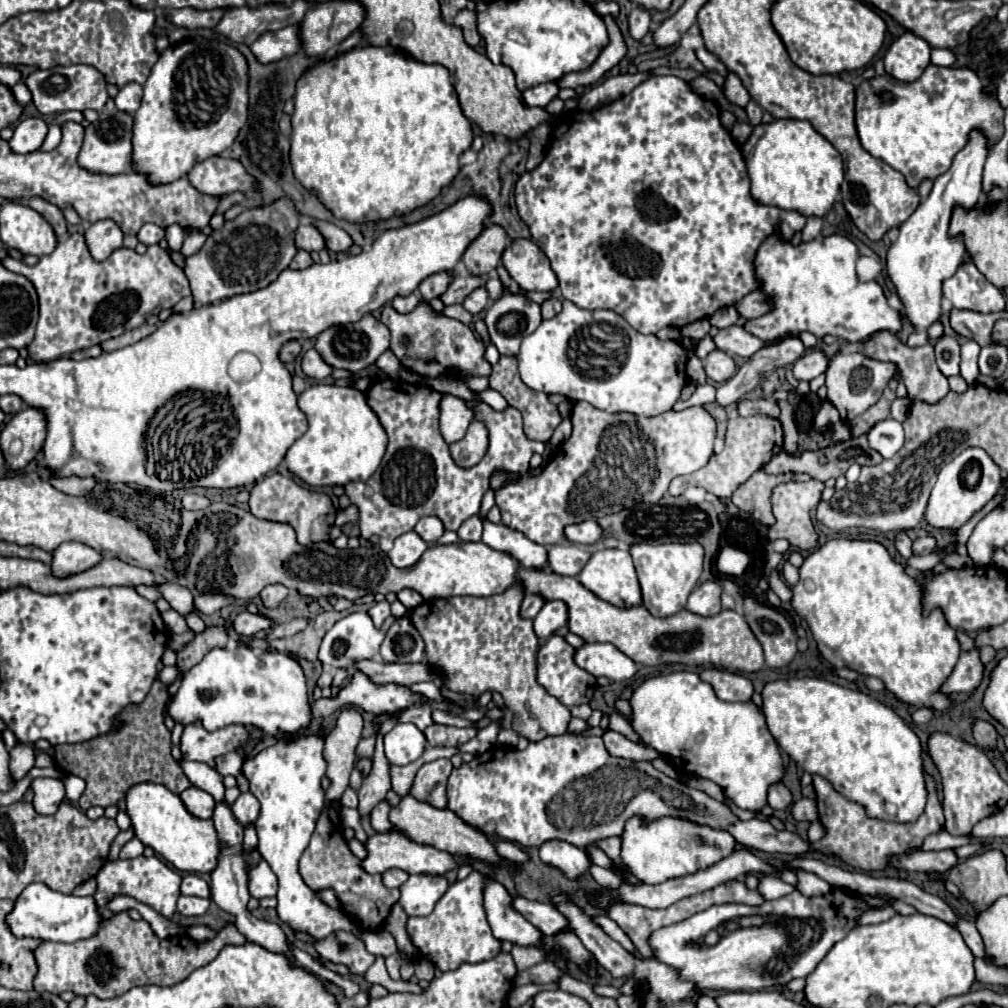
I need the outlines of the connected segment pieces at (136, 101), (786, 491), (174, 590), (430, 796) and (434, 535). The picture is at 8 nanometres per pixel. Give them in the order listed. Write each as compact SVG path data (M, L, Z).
M129 82L115 96L115 106L123 112L133 114L141 106L141 98L143 98L143 88L137 82Z
M807 480L807 482L783 482L777 484L773 488L773 496L771 496L771 506L773 506L773 514L775 514L775 524L769 528L769 540L775 538L785 538L791 542L791 546L795 550L813 550L817 546L817 534L811 522L811 510L817 506L817 502L821 500L821 492L823 492L823 484L817 480Z
M167 582L167 584L159 586L157 590L159 590L159 592L163 594L163 598L171 604L171 608L173 608L175 612L179 612L181 616L187 616L187 614L195 612L193 592L191 592L189 588L177 586L177 584L173 584L173 582Z
M439 758L433 762L427 762L419 768L411 796L415 796L421 802L429 802L431 806L445 808L447 798L445 798L445 780L451 774L451 762L447 758Z
M425 516L417 522L415 526L415 532L425 540L425 542L435 542L445 530L443 530L443 524L439 518L433 518L433 516Z

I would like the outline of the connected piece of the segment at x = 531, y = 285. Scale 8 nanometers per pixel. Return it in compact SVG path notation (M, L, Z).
M513 240L503 252L503 266L523 290L551 292L557 288L557 276L551 270L551 262L533 240Z

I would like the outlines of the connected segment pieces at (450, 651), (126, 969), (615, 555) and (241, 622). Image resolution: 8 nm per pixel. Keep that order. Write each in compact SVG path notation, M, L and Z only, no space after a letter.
M519 584L489 598L425 600L413 608L411 622L425 640L427 662L445 672L445 686L451 692L479 696L487 690L497 690L513 712L513 730L529 740L541 740L549 734L567 732L571 714L557 698L545 694L545 688L537 682L533 658L537 656L539 640L533 632L533 622L519 616L521 600L523 588Z
M127 910L115 912L111 918L101 920L101 930L93 938L77 940L73 944L41 942L35 950L37 976L35 990L63 994L67 990L79 996L97 996L101 1000L117 998L131 990L133 986L157 984L173 986L185 980L195 968L209 964L223 946L243 944L245 936L235 926L225 926L213 940L197 942L187 934L159 938L145 920L131 920Z
M605 548L605 550L593 552L589 562L579 572L579 582L587 590L591 590L595 596L599 596L601 600L605 600L609 604L615 604L619 608L641 604L641 588L639 588L639 582L637 582L637 574L635 574L631 554L627 550Z
M241 612L235 622L233 622L233 628L237 634L241 636L253 636L257 634L259 630L267 630L273 626L273 620L263 616L263 614L251 614L251 612Z

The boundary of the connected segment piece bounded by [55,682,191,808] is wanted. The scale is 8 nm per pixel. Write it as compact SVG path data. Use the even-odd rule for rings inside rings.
M157 682L147 694L145 702L139 706L125 708L125 726L109 736L93 738L81 744L61 744L55 746L55 764L67 774L75 774L87 782L85 792L79 798L81 808L89 806L111 806L125 798L129 786L143 782L163 784L171 792L179 794L191 786L181 766L171 756L171 734L163 724L163 704L167 700L167 688ZM117 752L117 756L115 756ZM125 788L125 790L123 790Z

